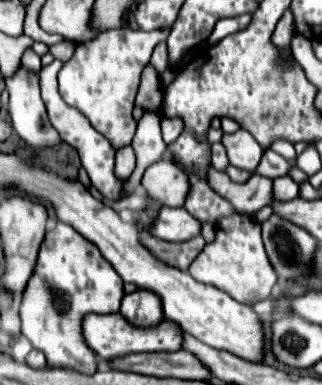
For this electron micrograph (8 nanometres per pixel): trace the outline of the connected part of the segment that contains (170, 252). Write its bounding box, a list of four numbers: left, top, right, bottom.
[140,237,204,269]

